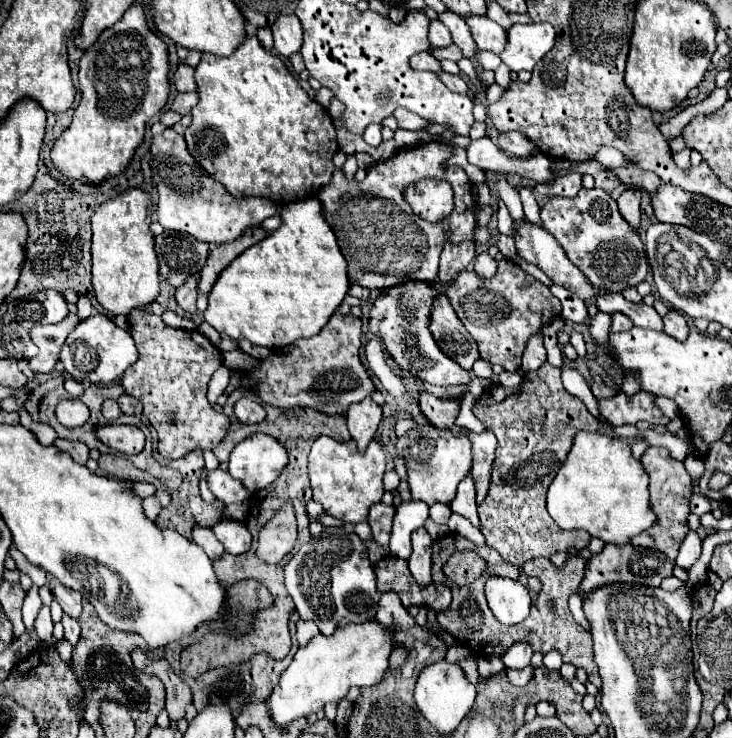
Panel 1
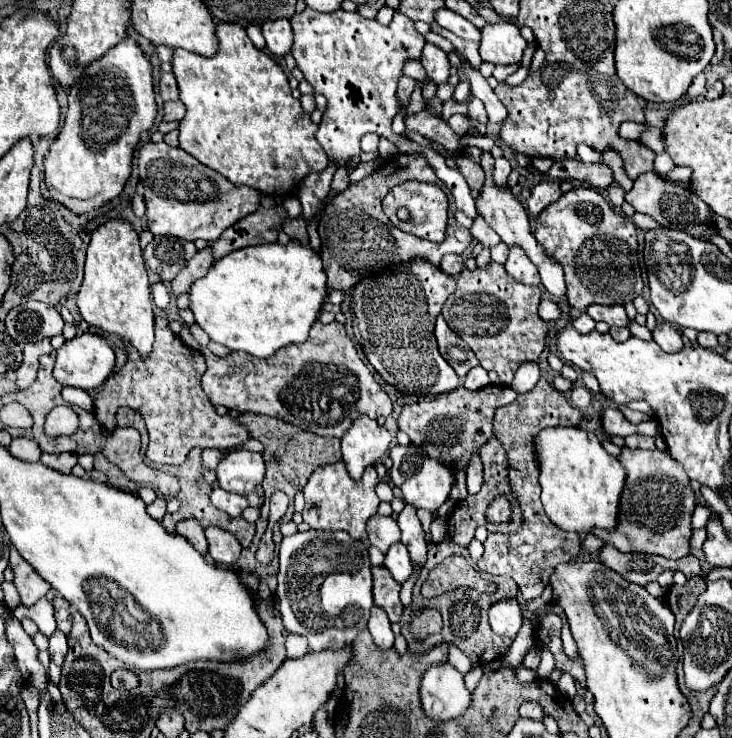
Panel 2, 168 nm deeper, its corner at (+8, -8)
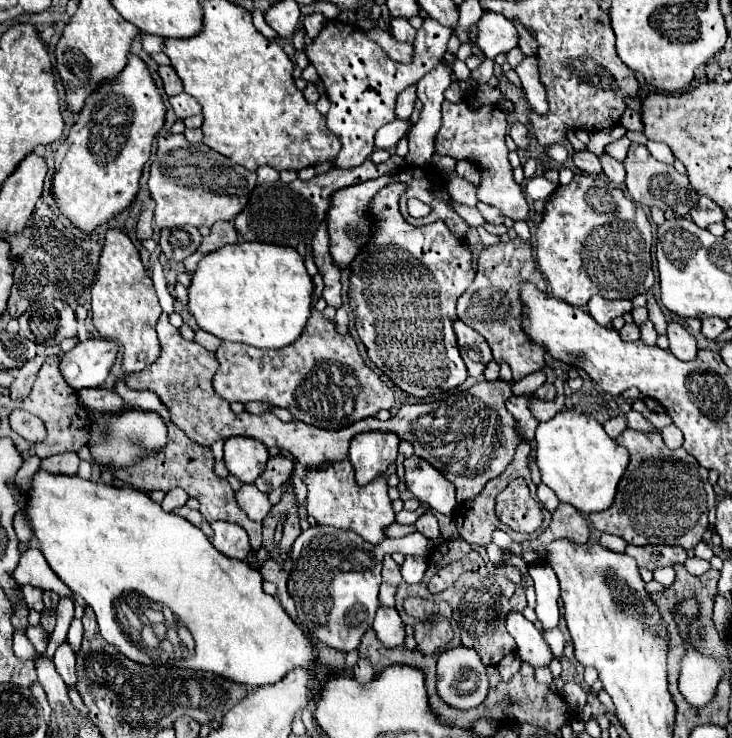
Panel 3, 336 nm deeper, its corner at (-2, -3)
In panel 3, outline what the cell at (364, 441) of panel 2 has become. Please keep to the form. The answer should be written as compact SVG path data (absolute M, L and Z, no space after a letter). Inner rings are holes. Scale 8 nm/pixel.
M364 432L352 438L348 460L354 466L358 486L366 486L388 470L398 456L398 442L392 432Z

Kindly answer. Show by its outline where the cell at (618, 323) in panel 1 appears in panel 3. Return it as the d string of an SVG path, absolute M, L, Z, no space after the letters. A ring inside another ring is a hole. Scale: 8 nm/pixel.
M632 322L632 324L624 324L624 326L618 330L618 334L622 336L622 340L634 342L634 340L640 338L640 328L638 328L634 322Z

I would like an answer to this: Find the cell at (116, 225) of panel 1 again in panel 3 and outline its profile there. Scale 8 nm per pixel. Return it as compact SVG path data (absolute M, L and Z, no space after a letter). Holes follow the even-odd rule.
M110 228L106 234L102 256L100 256L96 284L92 286L92 322L102 338L122 344L124 374L142 372L152 362L156 362L160 352L156 322L160 314L162 314L162 308L160 308L154 284L146 268L142 266L138 250L122 230Z

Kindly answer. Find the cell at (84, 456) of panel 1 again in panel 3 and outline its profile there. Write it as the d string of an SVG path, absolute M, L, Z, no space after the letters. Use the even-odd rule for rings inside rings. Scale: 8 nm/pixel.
M64 452L64 454L54 454L46 460L42 460L40 468L50 472L50 474L64 474L64 476L74 476L78 470L80 458L76 452Z

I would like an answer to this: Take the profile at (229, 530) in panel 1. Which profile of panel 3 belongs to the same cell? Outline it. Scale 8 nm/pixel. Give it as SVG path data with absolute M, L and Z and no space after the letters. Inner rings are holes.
M224 520L212 522L210 526L214 530L212 544L218 552L222 552L224 556L230 556L230 558L238 558L238 560L246 558L246 554L250 552L250 542L248 542L246 530L238 528L236 524L224 522Z

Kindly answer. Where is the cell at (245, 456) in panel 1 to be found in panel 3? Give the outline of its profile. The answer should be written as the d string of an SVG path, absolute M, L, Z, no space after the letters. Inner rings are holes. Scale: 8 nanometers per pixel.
M246 436L224 440L224 464L232 476L244 484L254 484L268 462L268 450L262 442Z

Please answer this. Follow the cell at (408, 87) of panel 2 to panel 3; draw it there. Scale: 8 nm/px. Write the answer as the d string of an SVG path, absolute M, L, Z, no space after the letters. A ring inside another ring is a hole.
M410 86L396 100L396 116L410 118L412 110L414 110L414 102L416 102L416 86Z

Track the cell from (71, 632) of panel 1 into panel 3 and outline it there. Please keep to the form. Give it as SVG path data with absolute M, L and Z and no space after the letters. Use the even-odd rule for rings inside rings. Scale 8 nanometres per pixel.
M62 642L56 650L56 656L54 656L54 666L60 674L60 678L64 678L64 682L68 686L76 686L76 656L70 648L68 642Z

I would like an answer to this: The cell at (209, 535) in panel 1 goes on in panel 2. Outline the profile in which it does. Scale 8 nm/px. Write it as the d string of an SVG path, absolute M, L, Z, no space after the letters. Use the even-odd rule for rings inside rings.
M184 519L176 525L176 533L180 533L192 547L196 547L196 551L200 555L208 553L208 545L206 545L206 537L204 537L204 529L200 527L200 523L196 519Z

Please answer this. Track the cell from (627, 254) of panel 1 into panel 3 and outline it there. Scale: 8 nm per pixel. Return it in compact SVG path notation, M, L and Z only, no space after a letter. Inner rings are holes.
M576 174L570 184L558 186L546 200L534 238L536 262L552 294L572 306L586 306L594 294L630 300L646 294L654 284L650 220L640 204L636 208L620 188L606 184L602 178Z

